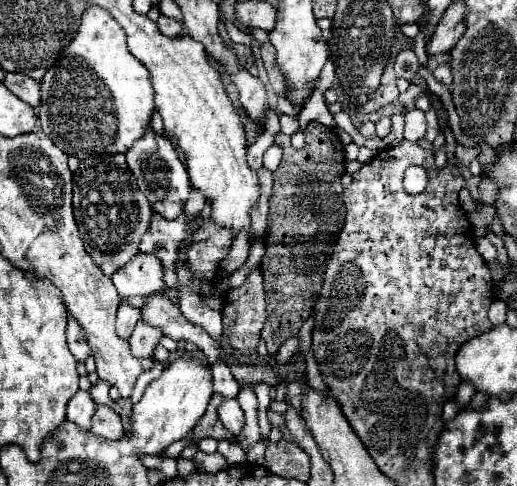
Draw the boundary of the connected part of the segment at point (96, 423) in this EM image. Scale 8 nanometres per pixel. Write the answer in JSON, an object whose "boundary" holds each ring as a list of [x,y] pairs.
{"boundary":[[[97,405],[97,409],[95,409],[95,419],[93,419],[93,425],[91,425],[91,433],[99,435],[99,437],[105,437],[109,441],[119,441],[125,435],[121,417],[111,407],[105,407],[105,405]]]}

